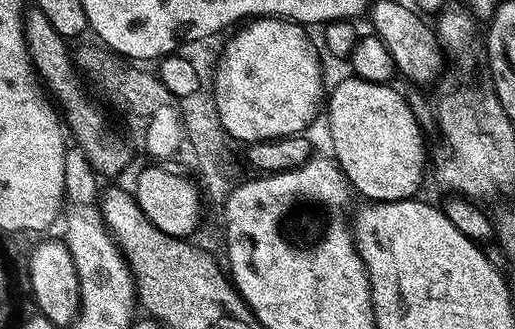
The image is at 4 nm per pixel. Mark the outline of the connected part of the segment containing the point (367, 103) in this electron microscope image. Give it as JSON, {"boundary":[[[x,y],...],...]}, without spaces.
{"boundary":[[[353,75],[331,89],[326,97],[326,114],[330,119],[331,138],[334,139],[334,159],[348,176],[353,190],[372,203],[413,200],[424,181],[424,133],[407,99],[392,88],[396,87],[370,83]]]}

